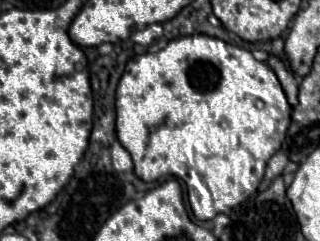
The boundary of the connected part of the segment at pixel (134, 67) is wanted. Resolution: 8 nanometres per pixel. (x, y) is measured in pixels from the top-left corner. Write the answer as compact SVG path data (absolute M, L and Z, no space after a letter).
M193 34L171 40L157 53L147 52L127 62L117 86L115 110L116 135L133 158L135 174L145 182L155 182L161 176L181 178L189 188L195 218L211 220L257 192L269 158L281 148L287 134L291 106L287 106L275 72L255 60L249 50L207 34Z

